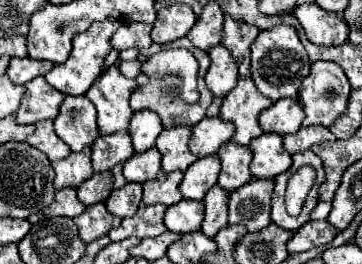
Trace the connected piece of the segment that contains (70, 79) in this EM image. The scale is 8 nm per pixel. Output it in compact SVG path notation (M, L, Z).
M106 18L104 22L94 22L86 32L74 36L74 48L70 52L70 58L62 64L54 64L54 68L44 76L44 80L52 88L58 88L64 94L72 94L72 96L86 94L86 90L92 86L94 80L100 78L100 74L104 70L104 60L106 60L108 52L112 50L110 38L118 30L118 26L120 26L120 22L116 18Z

